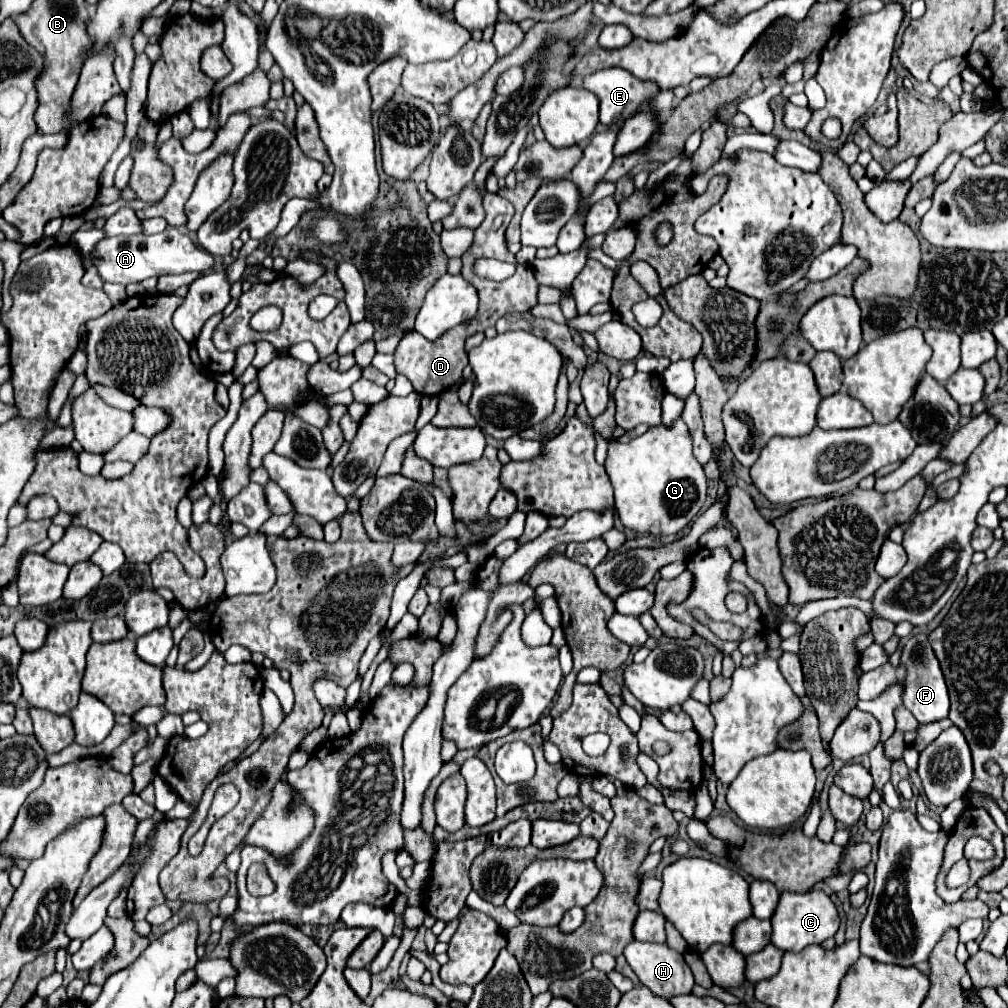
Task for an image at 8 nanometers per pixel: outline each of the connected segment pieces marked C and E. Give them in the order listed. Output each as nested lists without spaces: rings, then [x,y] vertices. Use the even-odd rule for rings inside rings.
[[[809,890],[805,894],[799,892],[781,892],[777,908],[771,918],[771,944],[779,950],[803,950],[809,944],[821,944],[823,940],[835,936],[839,928],[839,914],[831,898],[821,890]]]
[[[609,68],[609,70],[599,70],[595,74],[589,74],[583,78],[583,88],[591,90],[595,96],[599,96],[599,120],[605,126],[615,124],[617,120],[627,120],[639,110],[649,110],[649,98],[659,90],[657,84],[653,82],[637,82],[627,70],[621,68]]]

